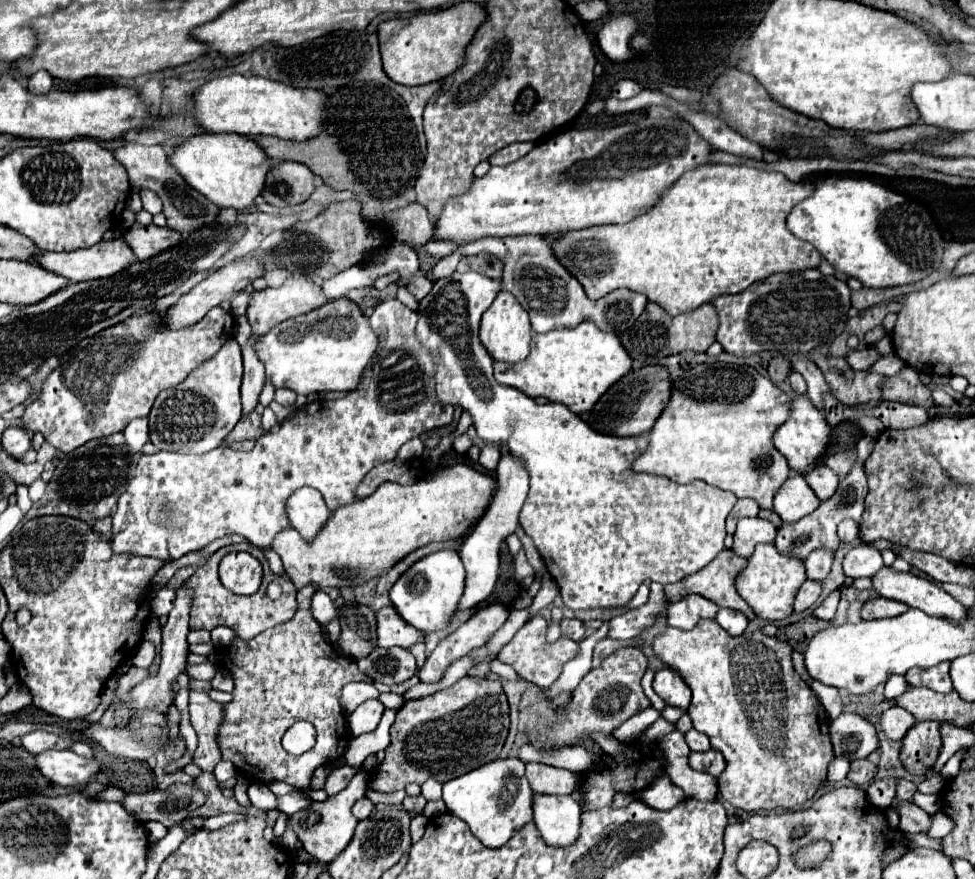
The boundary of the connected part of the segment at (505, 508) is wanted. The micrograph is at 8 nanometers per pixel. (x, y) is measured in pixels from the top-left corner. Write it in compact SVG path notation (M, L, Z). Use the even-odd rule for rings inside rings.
M511 454L501 458L495 474L497 474L497 492L495 492L485 516L479 520L477 528L463 542L463 546L459 550L467 578L465 578L465 592L457 604L457 612L475 608L479 602L487 600L489 594L493 592L493 588L497 584L497 576L499 576L499 546L501 546L503 538L507 538L509 534L515 532L515 528L519 524L517 516L519 516L519 510L521 510L525 496L527 496L527 490L529 490L527 470Z

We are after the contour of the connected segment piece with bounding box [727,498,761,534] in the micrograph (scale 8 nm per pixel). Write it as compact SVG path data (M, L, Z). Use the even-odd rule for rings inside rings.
M741 498L741 500L737 500L737 504L733 506L731 514L727 516L727 532L733 534L733 532L735 532L735 524L737 524L739 518L745 518L745 516L757 516L759 510L761 510L759 504L757 504L755 500L751 500L751 498Z

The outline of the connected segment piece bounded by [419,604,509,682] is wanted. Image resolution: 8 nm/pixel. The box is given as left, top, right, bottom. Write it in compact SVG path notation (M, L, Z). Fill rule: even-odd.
M491 604L471 616L461 628L443 638L419 670L421 682L437 682L443 678L451 662L463 658L471 650L487 644L487 640L505 624L509 610L501 604Z

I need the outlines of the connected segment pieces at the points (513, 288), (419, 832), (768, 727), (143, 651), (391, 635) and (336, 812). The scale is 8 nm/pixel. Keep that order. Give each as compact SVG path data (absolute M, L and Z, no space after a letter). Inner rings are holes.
M481 238L475 242L461 244L457 248L463 256L475 254L495 254L503 264L503 286L511 292L519 304L529 312L531 326L535 332L551 332L557 328L575 328L577 324L589 320L603 332L621 334L633 326L641 316L647 298L643 294L619 288L603 296L601 300L589 300L583 292L583 286L571 278L571 274L555 260L551 246L541 238Z
M423 814L416 815L414 818L412 818L410 823L410 834L413 843L421 839L428 821L429 819Z
M703 620L703 622L699 622L699 626L695 626L695 630L679 630L679 628L673 628L673 626L665 626L663 632L655 636L655 640L653 640L651 646L653 646L655 656L667 668L671 668L677 674L681 674L681 678L685 680L685 684L691 688L693 698L691 698L691 706L689 706L687 714L693 720L693 728L699 730L699 732L703 732L703 734L707 734L709 740L711 740L711 748L719 750L725 756L725 760L727 760L725 772L717 778L719 792L723 794L723 798L727 802L731 802L733 806L737 806L741 810L753 812L753 810L773 810L773 808L795 808L795 806L805 804L809 798L813 798L813 794L817 792L817 788L821 784L825 784L825 780L827 780L827 766L833 760L833 748L831 748L831 742L829 742L829 716L825 714L821 702L811 692L811 688L793 670L793 664L791 664L791 652L793 650L791 650L791 646L787 642L769 638L769 636L761 634L759 630L753 632L753 634L743 634L743 636L733 638L715 620Z
M143 640L143 642L137 646L135 654L133 654L133 664L139 666L139 668L149 668L151 662L153 662L153 658L155 658L155 654L157 654L155 644L149 642L149 640Z
M385 606L377 612L377 646L379 648L411 648L415 642L419 642L425 636L425 632L415 630L409 626L393 606Z
M365 770L357 772L351 782L347 784L345 790L341 790L335 796L329 796L325 802L315 802L313 806L297 812L291 816L291 824L299 836L299 840L303 842L303 848L319 862L331 862L333 858L337 858L343 848L347 848L347 842L351 842L353 834L355 834L355 826L359 824L359 820L353 816L351 808L353 804L365 796L367 790L367 782L369 782L369 774Z

